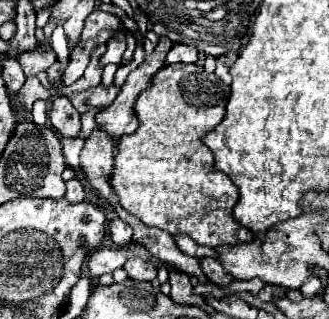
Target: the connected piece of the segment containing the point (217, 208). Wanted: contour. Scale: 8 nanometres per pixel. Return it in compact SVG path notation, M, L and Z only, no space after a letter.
M195 63L165 65L163 69L159 69L159 73L153 75L151 87L137 97L135 115L139 119L139 127L135 133L123 135L115 145L115 167L111 171L109 185L119 197L119 203L129 213L137 215L145 225L159 227L171 235L189 235L195 243L209 247L245 243L253 239L251 229L243 227L233 217L233 205L237 203L235 185L225 173L213 171L211 177L213 155L201 141L203 133L219 125L219 121L223 119L227 97L229 87L215 73L207 73L201 65Z

